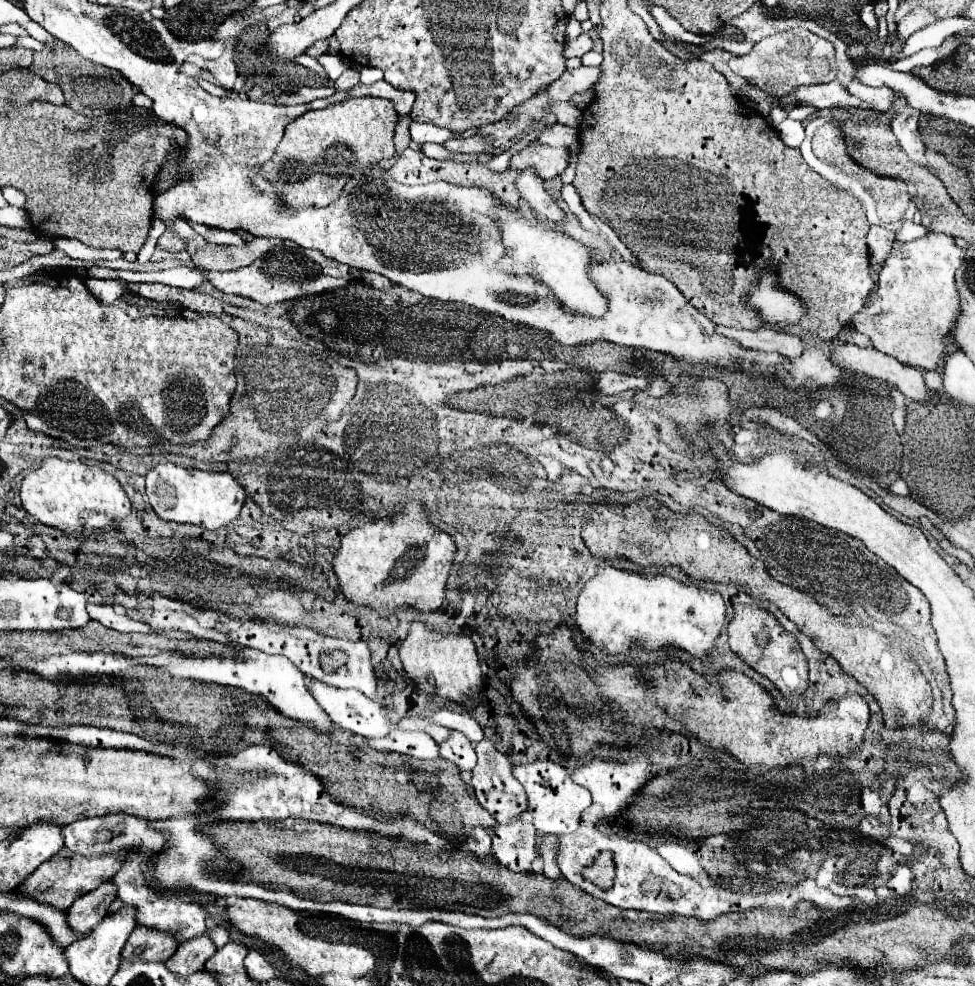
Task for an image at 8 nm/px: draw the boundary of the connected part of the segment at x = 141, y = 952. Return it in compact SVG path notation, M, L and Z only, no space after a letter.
M135 928L123 948L123 960L139 958L143 962L165 962L175 950L177 942L169 934L151 928Z

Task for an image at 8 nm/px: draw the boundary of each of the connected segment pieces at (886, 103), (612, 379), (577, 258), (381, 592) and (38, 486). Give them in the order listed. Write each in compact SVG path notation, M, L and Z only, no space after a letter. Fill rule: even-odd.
M851 80L851 84L847 86L849 92L857 98L861 98L863 102L869 102L875 106L875 110L881 110L885 112L889 106L891 106L891 100L893 100L893 90L891 88L869 88L857 80Z
M607 372L607 374L599 374L595 382L603 394L619 394L625 390L645 390L649 384L649 378L647 376L629 376L629 374Z
M513 208L497 210L497 216L501 218L499 222L503 228L503 244L509 248L509 254L505 258L511 258L511 262L515 262L515 266L509 266L511 272L531 274L533 278L551 286L551 290L557 294L565 310L589 316L605 314L607 302L587 276L587 268L593 260L589 250L585 250L585 246L581 246L573 238L553 232L551 228L531 224L527 218L521 216L521 212Z
M409 502L395 518L351 528L341 538L341 548L331 564L339 582L339 592L355 606L369 606L379 614L395 608L433 612L443 604L453 556L453 538L431 526L421 502Z
M59 458L43 460L43 464L35 472L29 472L23 478L21 502L23 502L23 508L41 524L53 526L65 534L85 534L85 536L91 536L99 530L103 530L103 532L119 530L119 522L125 520L131 512L131 502L129 502L127 494L123 492L121 484L111 474L103 472L97 466L87 466L83 462L65 462Z

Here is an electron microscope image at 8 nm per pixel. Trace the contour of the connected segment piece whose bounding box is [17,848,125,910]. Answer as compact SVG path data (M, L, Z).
M67 848L59 850L55 858L49 858L43 862L33 874L29 874L17 888L17 896L31 896L37 902L55 906L57 910L67 910L79 896L95 890L103 882L107 882L123 864L125 852L113 852L113 854L101 854L93 858L85 858L81 854L75 854Z

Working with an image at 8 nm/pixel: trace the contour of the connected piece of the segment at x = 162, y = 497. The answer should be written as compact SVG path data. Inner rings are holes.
M165 460L151 468L145 480L151 508L161 520L167 522L195 524L205 530L219 530L239 516L245 502L243 486L239 486L229 472L203 472L195 468L181 468Z

